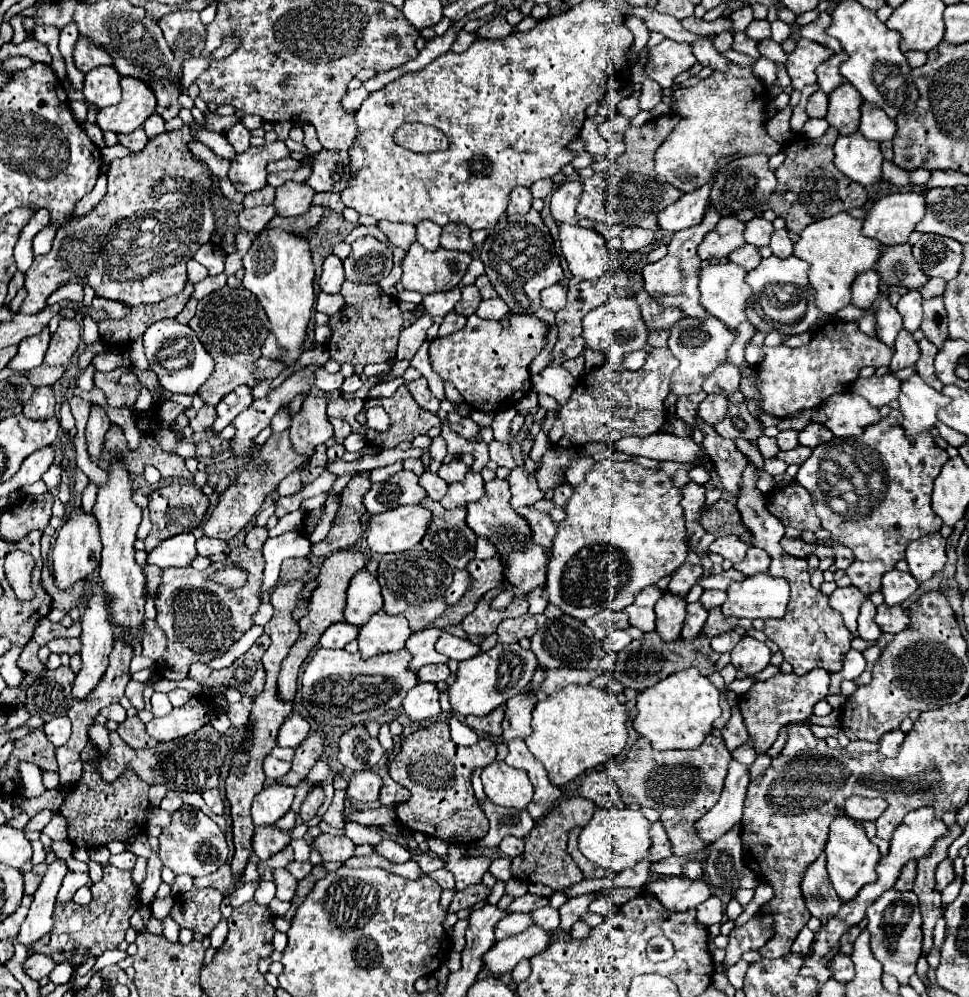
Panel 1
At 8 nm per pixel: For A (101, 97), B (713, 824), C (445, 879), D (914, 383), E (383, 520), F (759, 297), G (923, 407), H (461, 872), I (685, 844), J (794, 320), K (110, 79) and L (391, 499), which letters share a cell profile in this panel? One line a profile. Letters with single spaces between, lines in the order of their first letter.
A K
B
C
D G
E
F J
H
I
L

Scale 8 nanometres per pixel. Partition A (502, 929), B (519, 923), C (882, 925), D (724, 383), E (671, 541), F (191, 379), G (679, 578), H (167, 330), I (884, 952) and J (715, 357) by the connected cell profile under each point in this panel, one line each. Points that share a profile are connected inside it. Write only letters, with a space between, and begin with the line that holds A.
A B
C I
D
E
F H
G
J

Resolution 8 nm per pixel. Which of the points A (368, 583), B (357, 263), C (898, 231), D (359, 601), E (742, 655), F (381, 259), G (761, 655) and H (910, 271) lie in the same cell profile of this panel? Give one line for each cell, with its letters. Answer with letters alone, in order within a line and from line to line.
A D
B F
C
E G
H

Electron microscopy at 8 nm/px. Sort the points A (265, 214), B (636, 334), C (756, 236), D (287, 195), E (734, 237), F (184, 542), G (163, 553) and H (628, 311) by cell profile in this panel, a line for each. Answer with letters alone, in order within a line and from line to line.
A
B H
C
D
E
F G

